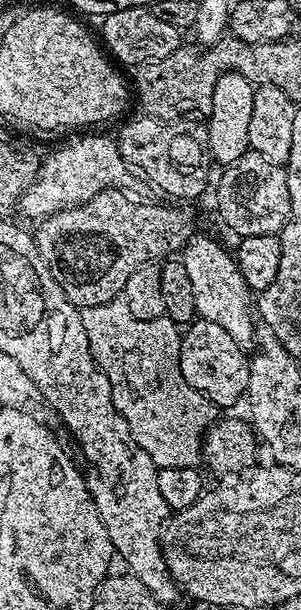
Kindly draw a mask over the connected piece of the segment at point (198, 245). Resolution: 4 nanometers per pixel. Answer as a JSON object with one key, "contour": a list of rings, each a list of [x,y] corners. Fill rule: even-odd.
{"contour":[[[193,237],[182,251],[182,261],[194,288],[194,304],[200,318],[222,324],[239,346],[247,347],[254,338],[254,298],[238,268],[233,251],[212,238]]]}

